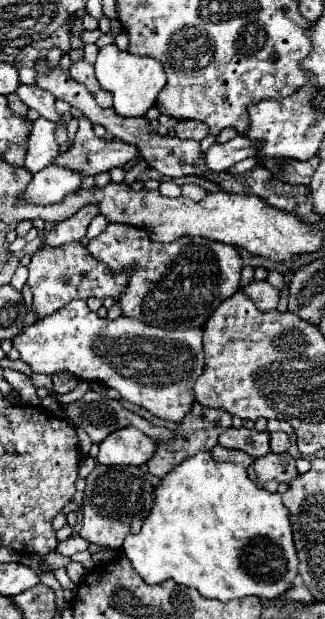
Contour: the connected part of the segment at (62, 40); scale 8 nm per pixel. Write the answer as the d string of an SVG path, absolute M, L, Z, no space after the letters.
M67 23L61 27L61 31L53 33L53 37L47 37L45 41L37 41L37 43L33 43L33 47L37 47L37 49L51 49L51 47L59 47L59 49L63 51L63 55L65 55L65 53L69 53L69 51L71 51L71 47L69 47L69 29L67 29Z

